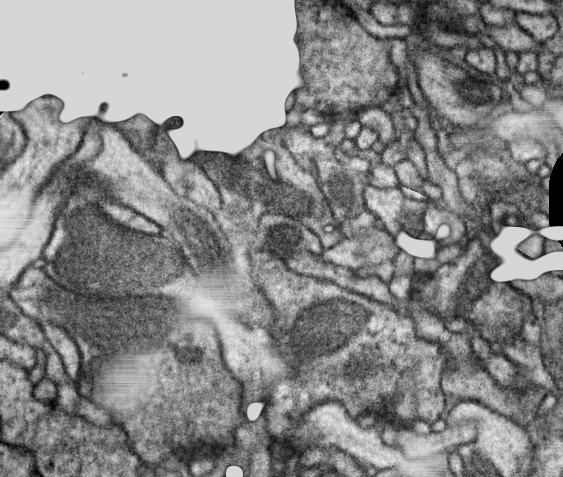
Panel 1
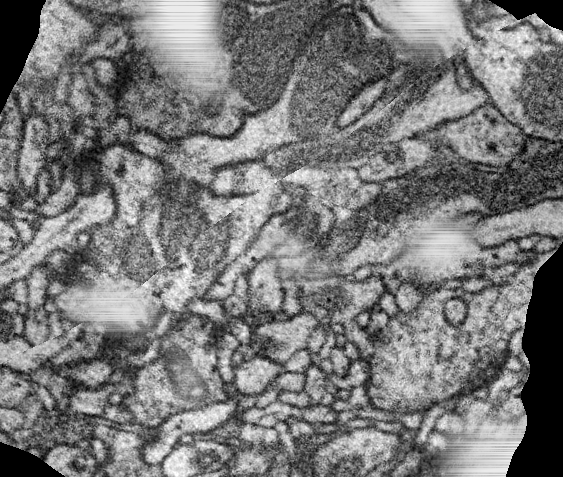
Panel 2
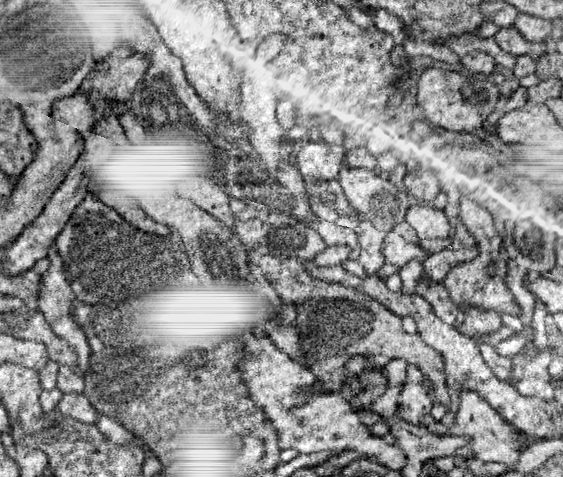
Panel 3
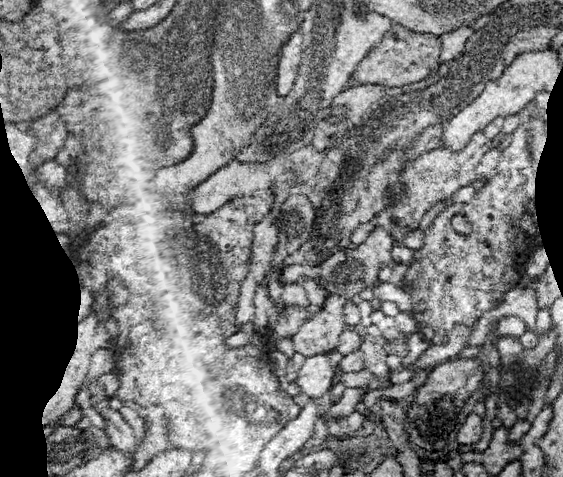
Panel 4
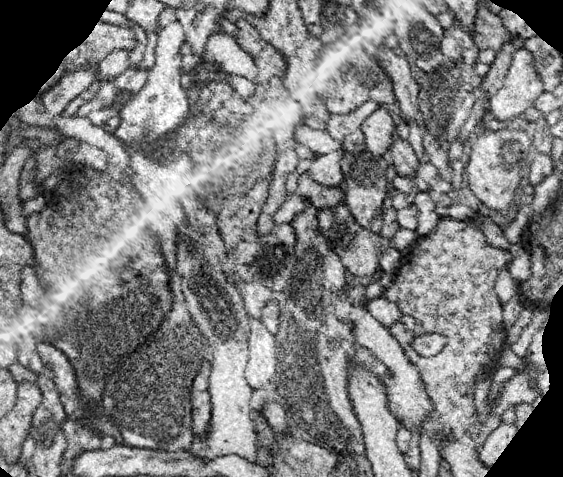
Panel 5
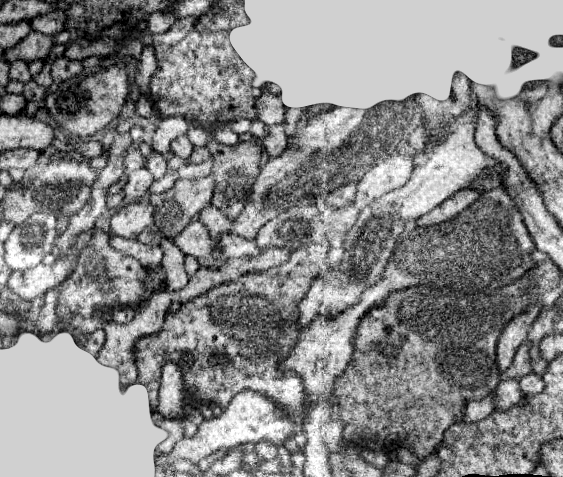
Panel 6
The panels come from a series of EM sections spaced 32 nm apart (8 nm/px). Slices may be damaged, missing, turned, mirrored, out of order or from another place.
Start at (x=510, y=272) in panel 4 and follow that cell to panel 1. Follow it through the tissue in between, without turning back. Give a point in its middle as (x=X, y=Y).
(x=334, y=65)

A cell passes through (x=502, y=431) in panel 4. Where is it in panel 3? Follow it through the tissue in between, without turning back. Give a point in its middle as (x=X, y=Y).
(x=510, y=40)

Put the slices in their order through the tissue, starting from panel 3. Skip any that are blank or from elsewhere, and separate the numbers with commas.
3, 5, 6, 1, 2, 4

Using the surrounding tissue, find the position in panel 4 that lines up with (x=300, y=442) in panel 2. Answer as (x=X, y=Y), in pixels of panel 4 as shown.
(x=387, y=413)

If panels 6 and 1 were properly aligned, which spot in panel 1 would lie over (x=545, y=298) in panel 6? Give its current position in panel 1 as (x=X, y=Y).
(x=31, y=306)

